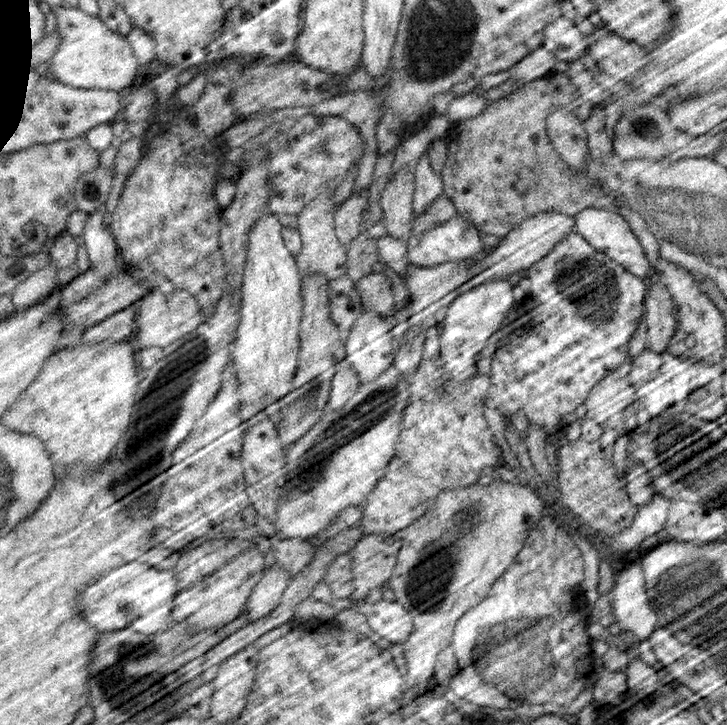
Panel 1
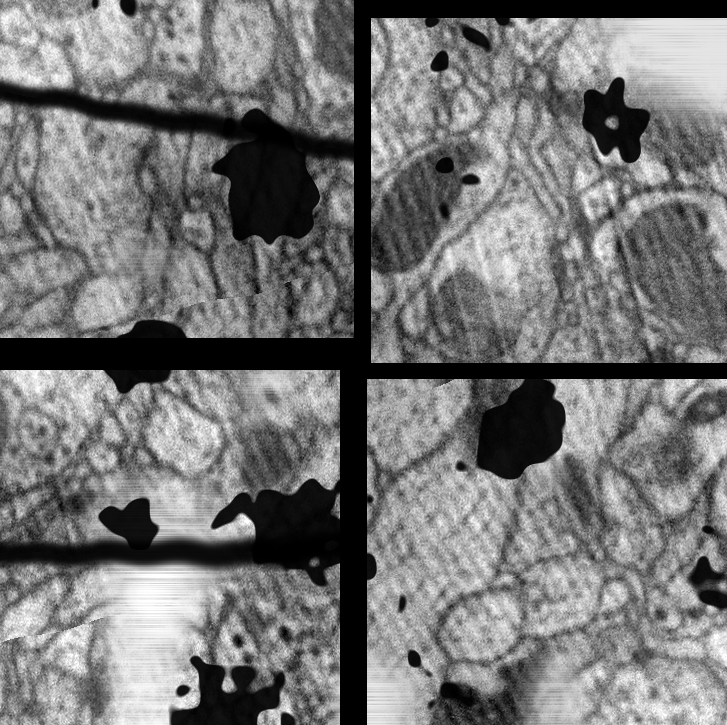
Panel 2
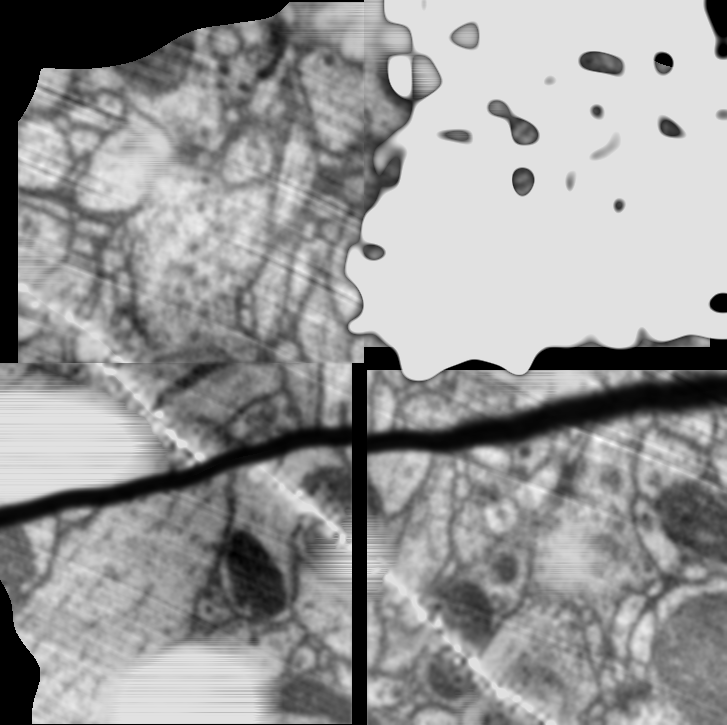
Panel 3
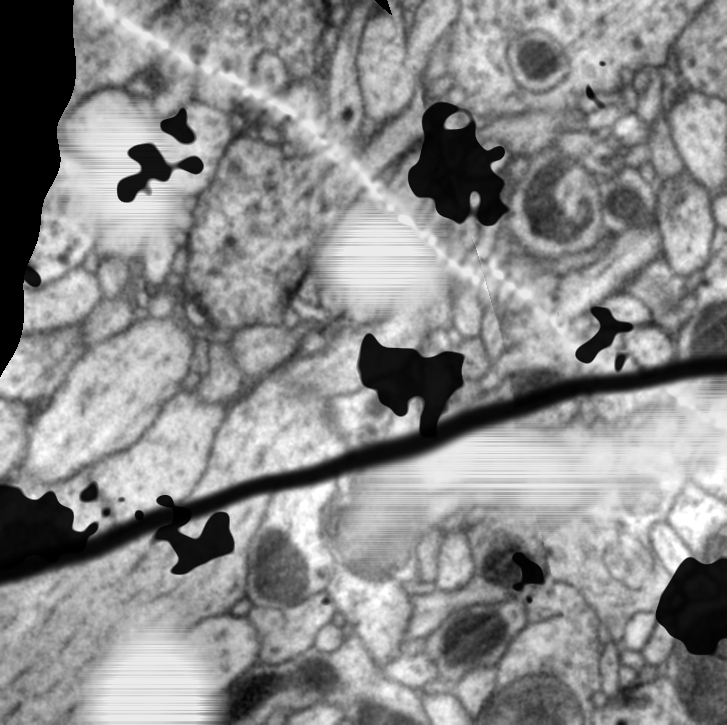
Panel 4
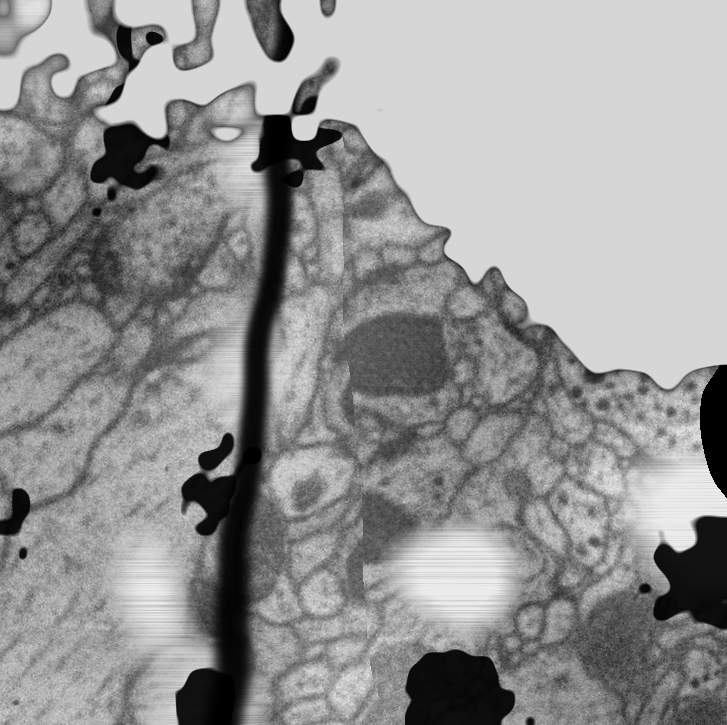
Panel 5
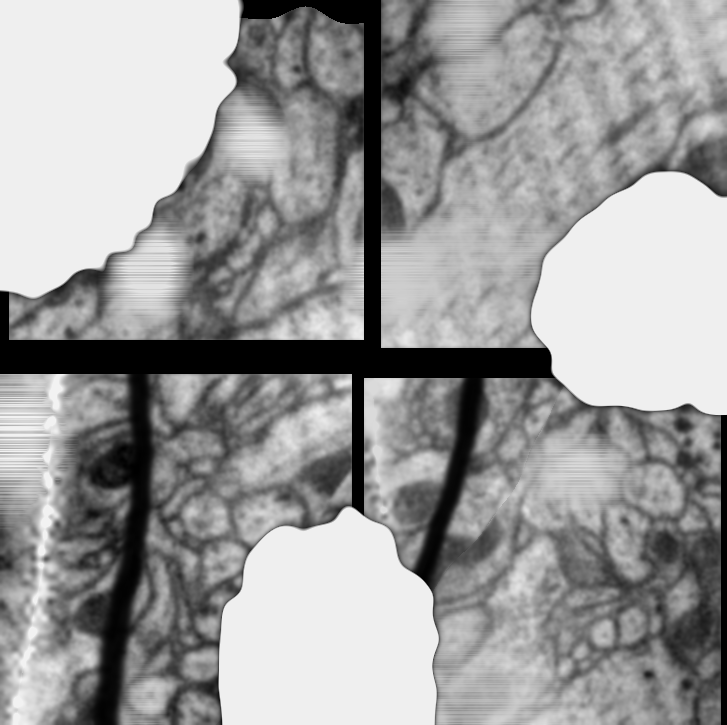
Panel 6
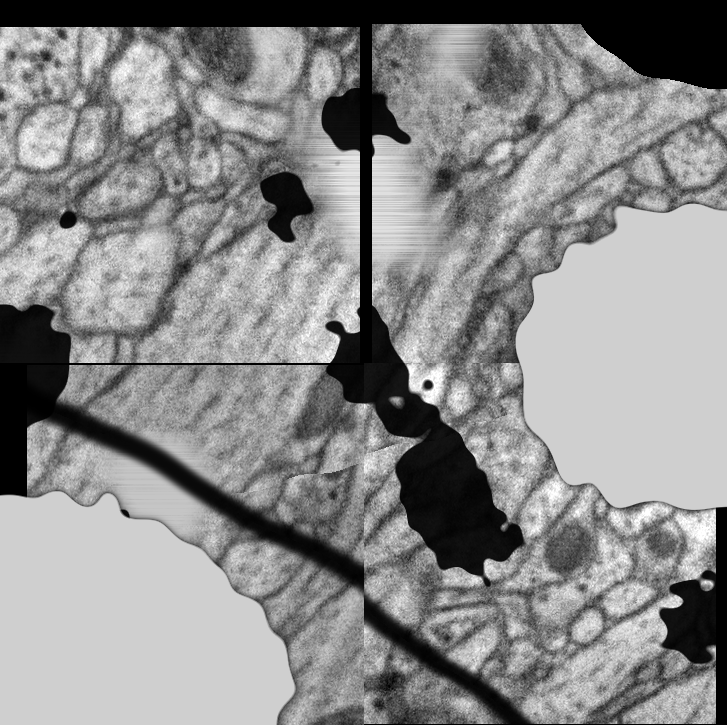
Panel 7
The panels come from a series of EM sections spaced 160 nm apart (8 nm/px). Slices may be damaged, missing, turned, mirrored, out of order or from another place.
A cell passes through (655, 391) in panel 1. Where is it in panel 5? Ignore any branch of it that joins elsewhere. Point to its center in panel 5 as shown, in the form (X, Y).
(582, 513)

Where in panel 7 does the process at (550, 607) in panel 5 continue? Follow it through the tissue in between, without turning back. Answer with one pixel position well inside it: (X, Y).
(632, 595)

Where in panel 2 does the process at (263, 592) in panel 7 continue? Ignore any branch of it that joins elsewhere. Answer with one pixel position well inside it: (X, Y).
(482, 628)

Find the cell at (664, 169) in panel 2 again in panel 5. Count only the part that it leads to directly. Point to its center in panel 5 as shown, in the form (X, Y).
(537, 518)

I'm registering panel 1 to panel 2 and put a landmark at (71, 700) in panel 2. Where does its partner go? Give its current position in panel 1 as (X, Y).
(504, 339)

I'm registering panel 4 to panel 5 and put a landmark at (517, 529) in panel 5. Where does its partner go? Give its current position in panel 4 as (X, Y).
(637, 539)

